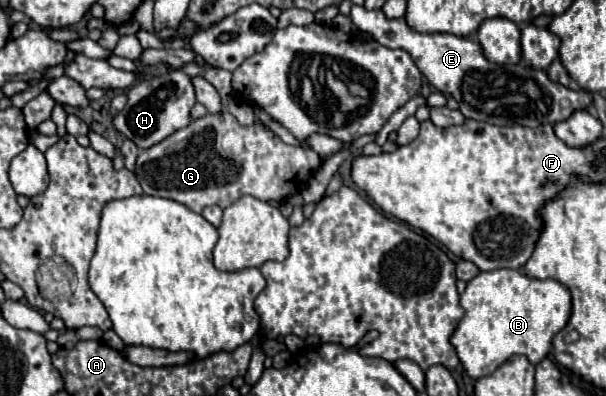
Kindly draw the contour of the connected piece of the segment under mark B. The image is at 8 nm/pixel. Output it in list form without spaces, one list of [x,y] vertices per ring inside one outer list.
[[[511,268],[479,272],[467,282],[459,304],[465,314],[451,334],[451,344],[465,372],[475,380],[489,376],[515,354],[523,354],[529,362],[539,364],[549,354],[553,336],[567,324],[571,314],[571,294],[563,284],[535,280]]]

